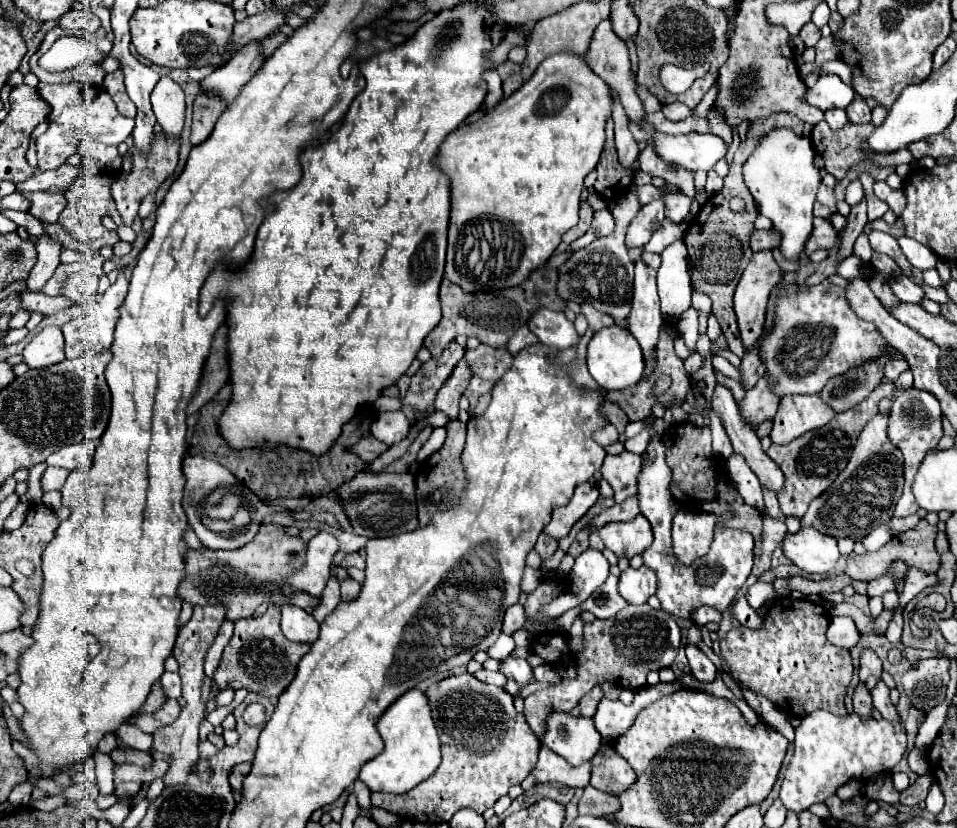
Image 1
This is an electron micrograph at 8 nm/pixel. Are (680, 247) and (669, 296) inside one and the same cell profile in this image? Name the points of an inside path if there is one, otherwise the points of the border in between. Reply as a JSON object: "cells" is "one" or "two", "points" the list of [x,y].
{"cells":"one","points":[[676,272]]}

